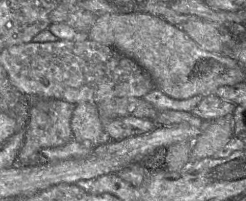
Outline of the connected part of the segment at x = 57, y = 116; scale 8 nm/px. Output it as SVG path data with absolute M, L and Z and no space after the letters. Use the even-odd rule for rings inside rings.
M59 99L48 102L48 112L30 106L25 140L18 152L16 165L30 164L41 149L60 147L73 139L71 118L75 105Z

